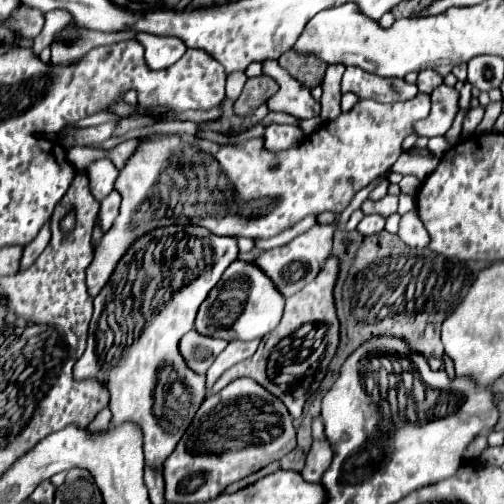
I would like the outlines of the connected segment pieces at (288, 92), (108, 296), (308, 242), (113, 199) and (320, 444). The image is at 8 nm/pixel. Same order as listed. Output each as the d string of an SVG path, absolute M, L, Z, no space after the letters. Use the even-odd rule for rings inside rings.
M267 59L263 65L263 73L273 77L279 83L279 91L267 101L267 107L271 111L285 111L299 119L311 119L319 117L319 103L311 97L311 91L295 81L285 69L279 67L275 59Z
M197 225L161 227L131 245L131 249L123 255L115 273L111 275L107 287L103 287L103 291L95 299L95 313L89 325L87 349L75 363L73 375L77 381L97 379L109 389L109 409L113 413L113 425L129 421L141 427L145 465L153 467L153 471L163 469L165 459L173 453L175 445L183 437L195 411L207 395L205 375L197 375L185 365L177 349L179 339L189 329L193 329L193 319L197 317L199 305L217 285L223 271L237 259L237 255L239 247L235 237L219 237L213 235L209 229ZM107 339L111 339L113 343L105 343Z
M335 223L333 225L315 225L307 233L295 237L291 243L287 243L283 247L275 247L275 249L265 251L263 255L259 255L255 259L255 263L273 279L273 283L283 293L283 297L291 297L297 291L301 291L301 287L305 287L307 283L311 283L319 275L321 265L331 255L335 227L337 227Z
M113 191L103 203L101 203L101 227L103 227L103 231L107 231L111 225L113 225L113 221L117 219L117 215L119 215L119 205L121 205L121 195L119 195L119 191Z
M323 439L323 441L313 441L311 445L311 451L307 455L307 463L305 463L305 469L301 471L305 481L311 481L311 483L317 483L321 481L321 475L323 471L329 469L329 463L333 459L333 451L331 451L331 445Z

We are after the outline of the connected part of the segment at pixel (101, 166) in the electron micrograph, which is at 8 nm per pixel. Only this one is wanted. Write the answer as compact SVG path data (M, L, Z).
M99 159L87 167L87 175L91 181L91 193L97 201L103 201L113 191L119 171L113 163L109 163L109 159Z

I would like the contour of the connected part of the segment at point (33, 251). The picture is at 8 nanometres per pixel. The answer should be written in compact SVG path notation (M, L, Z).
M49 223L39 231L39 235L23 249L23 257L21 257L21 271L25 271L25 269L29 269L35 261L37 261L37 257L43 253L43 249L47 247L47 243L49 243L49 237L51 237L51 231L49 231Z

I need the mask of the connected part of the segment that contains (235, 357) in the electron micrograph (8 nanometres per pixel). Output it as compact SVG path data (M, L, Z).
M253 339L253 341L233 341L233 343L229 343L227 349L213 361L213 365L211 365L209 371L207 371L207 389L211 389L213 383L215 383L229 367L233 367L235 363L245 361L247 357L251 357L251 355L257 351L257 345L259 345L259 339Z

